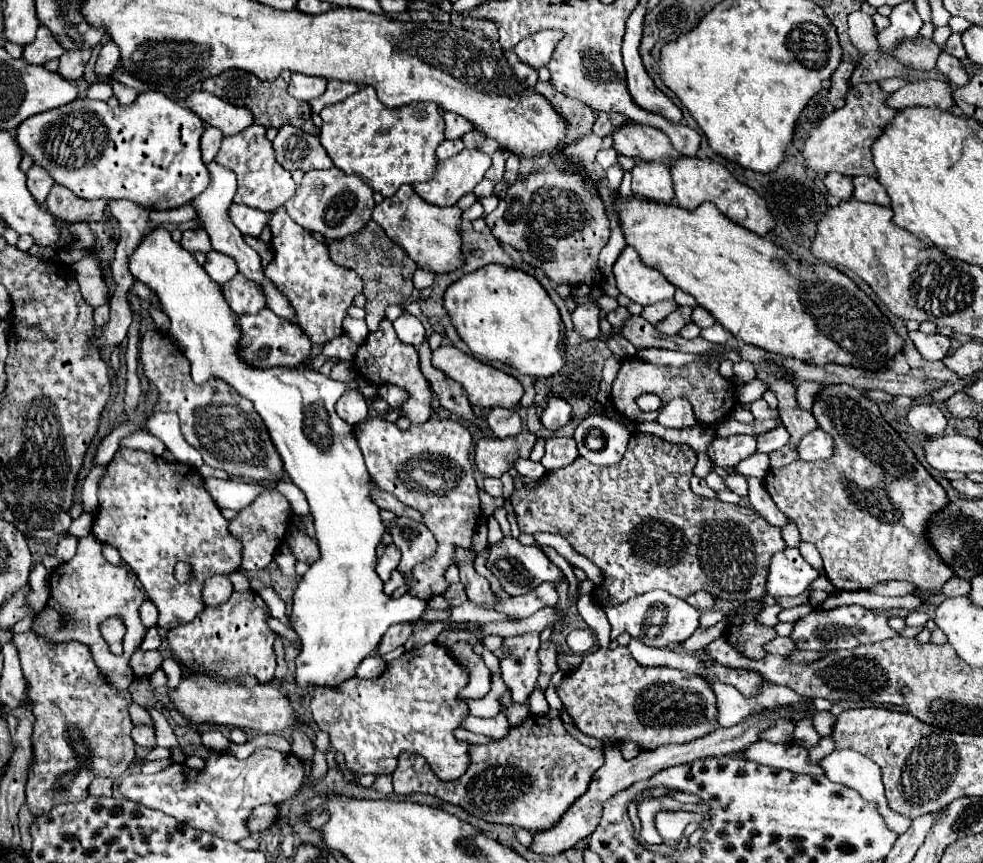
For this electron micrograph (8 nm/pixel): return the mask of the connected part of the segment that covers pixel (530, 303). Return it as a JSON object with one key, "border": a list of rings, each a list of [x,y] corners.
{"border":[[[485,265],[449,285],[443,305],[471,353],[477,353],[487,361],[511,365],[519,373],[535,379],[551,379],[565,367],[561,313],[543,285],[525,271],[503,265]]]}

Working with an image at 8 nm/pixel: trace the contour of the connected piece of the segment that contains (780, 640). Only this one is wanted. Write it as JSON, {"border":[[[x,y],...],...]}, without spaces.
{"border":[[[777,637],[773,639],[773,643],[769,643],[769,647],[765,647],[765,651],[769,653],[777,653],[777,655],[793,655],[797,649],[797,643],[791,637]]]}

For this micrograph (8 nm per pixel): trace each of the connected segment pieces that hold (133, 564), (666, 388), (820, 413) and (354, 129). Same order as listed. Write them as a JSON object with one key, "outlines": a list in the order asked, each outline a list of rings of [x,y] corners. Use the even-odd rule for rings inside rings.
{"outlines":[[[[123,447],[99,481],[99,509],[91,535],[119,551],[157,605],[159,627],[173,629],[189,623],[205,609],[201,589],[209,577],[239,569],[243,543],[231,535],[229,523],[207,493],[197,467]],[[179,561],[189,563],[195,571],[195,579],[187,585],[179,585],[173,577],[173,567]]],[[[629,357],[621,361],[621,369],[617,379],[613,381],[613,391],[611,391],[611,403],[613,407],[625,417],[633,421],[655,421],[659,411],[645,413],[641,409],[635,409],[631,415],[631,405],[635,405],[635,399],[643,393],[653,393],[661,399],[661,403],[667,403],[675,397],[687,399],[693,405],[693,413],[697,417],[697,423],[701,425],[715,425],[721,419],[725,419],[735,405],[735,389],[733,385],[721,377],[717,371],[707,369],[705,365],[687,365],[687,367],[667,367],[667,365],[653,365],[647,361],[641,361],[637,357]]],[[[829,385],[817,397],[813,415],[823,431],[835,439],[835,455],[827,461],[807,465],[787,465],[769,471],[763,479],[765,489],[775,505],[797,523],[801,539],[813,543],[821,557],[825,575],[841,591],[871,589],[887,581],[907,581],[919,589],[941,591],[943,583],[953,577],[951,567],[933,551],[927,539],[929,519],[949,505],[945,489],[917,461],[911,447],[881,417],[877,403],[867,399],[851,385]]],[[[361,87],[319,115],[323,119],[319,139],[331,161],[347,175],[359,175],[375,193],[389,197],[405,183],[433,179],[439,165],[435,151],[445,141],[443,117],[435,103],[413,103],[393,111],[377,99],[373,87]]]]}

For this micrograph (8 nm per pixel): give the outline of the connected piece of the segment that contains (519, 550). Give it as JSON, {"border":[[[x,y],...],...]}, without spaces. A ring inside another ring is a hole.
{"border":[[[503,537],[499,543],[495,543],[491,547],[491,555],[487,559],[487,567],[493,571],[493,575],[501,581],[503,589],[509,595],[523,595],[525,591],[533,589],[535,585],[543,583],[543,581],[551,581],[555,585],[559,585],[561,581],[565,581],[563,571],[547,559],[547,555],[538,545],[523,545],[519,539],[515,537]]]}

